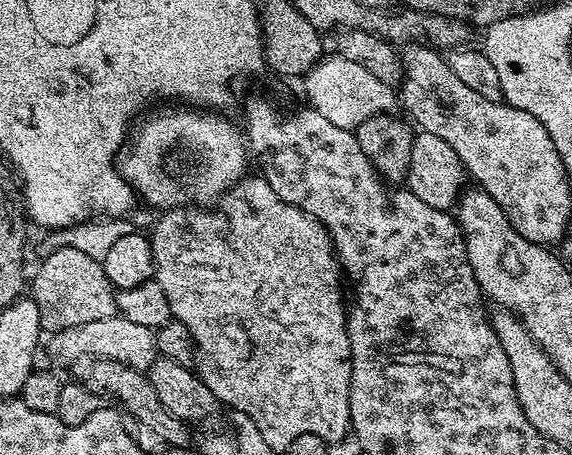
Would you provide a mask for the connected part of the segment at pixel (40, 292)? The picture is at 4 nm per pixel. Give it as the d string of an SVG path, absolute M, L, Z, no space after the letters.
M66 248L54 250L39 262L40 269L30 276L30 299L38 306L40 326L45 333L61 332L117 315L116 292L106 278L101 261Z

